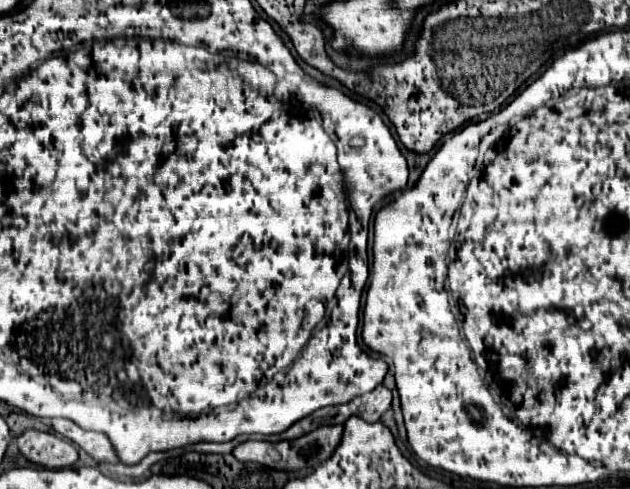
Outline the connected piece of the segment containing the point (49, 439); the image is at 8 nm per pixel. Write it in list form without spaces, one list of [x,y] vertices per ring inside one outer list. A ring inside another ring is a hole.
[[[27,430],[17,438],[17,446],[29,462],[43,468],[63,468],[77,462],[77,450],[49,432]]]

